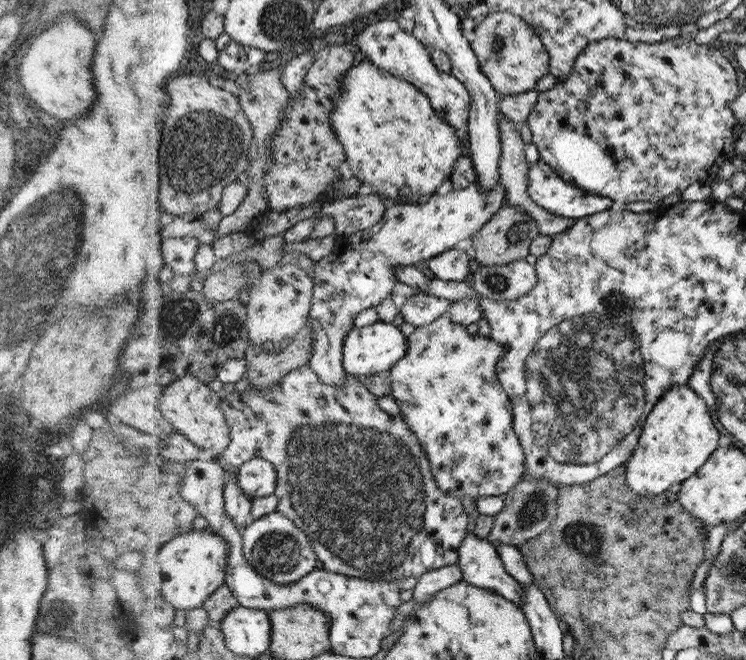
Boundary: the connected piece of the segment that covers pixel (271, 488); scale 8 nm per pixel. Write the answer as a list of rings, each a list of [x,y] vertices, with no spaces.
[[[256,457],[239,467],[239,485],[254,499],[273,495],[279,487],[279,469],[271,460]]]

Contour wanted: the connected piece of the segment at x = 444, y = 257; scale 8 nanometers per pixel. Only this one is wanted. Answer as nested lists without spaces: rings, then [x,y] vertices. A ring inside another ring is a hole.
[[[451,249],[427,261],[435,278],[440,280],[462,281],[470,274],[470,259],[466,252]]]

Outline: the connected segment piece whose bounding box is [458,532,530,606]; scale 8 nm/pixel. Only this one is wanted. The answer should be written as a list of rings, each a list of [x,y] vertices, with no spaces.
[[[468,532],[459,549],[458,567],[462,571],[462,581],[478,588],[486,588],[522,606],[529,597],[522,584],[506,573],[502,559],[490,541],[477,538]]]

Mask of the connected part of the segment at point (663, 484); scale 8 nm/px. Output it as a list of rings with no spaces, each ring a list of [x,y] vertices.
[[[688,385],[674,386],[656,404],[645,420],[639,446],[627,463],[627,483],[634,492],[657,497],[688,480],[714,454],[720,432],[710,420],[708,406]]]

